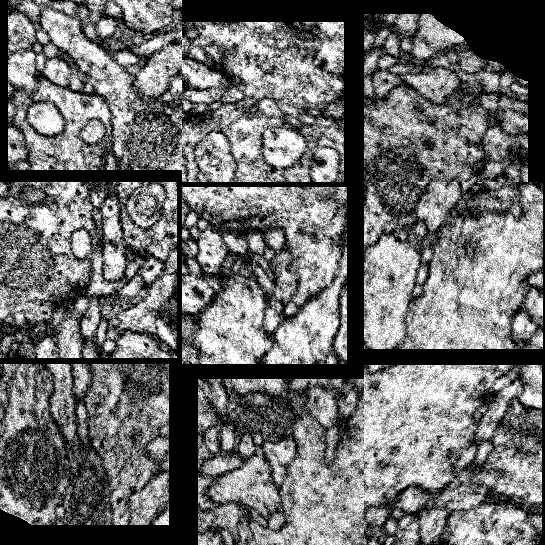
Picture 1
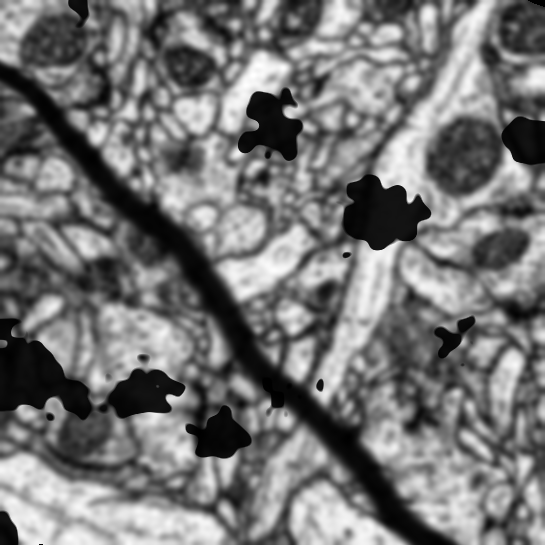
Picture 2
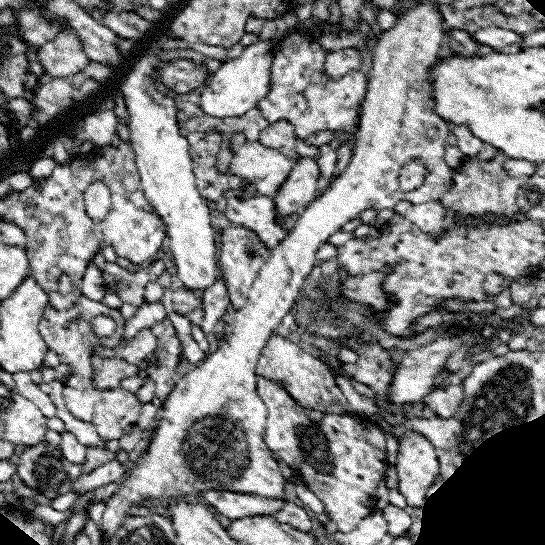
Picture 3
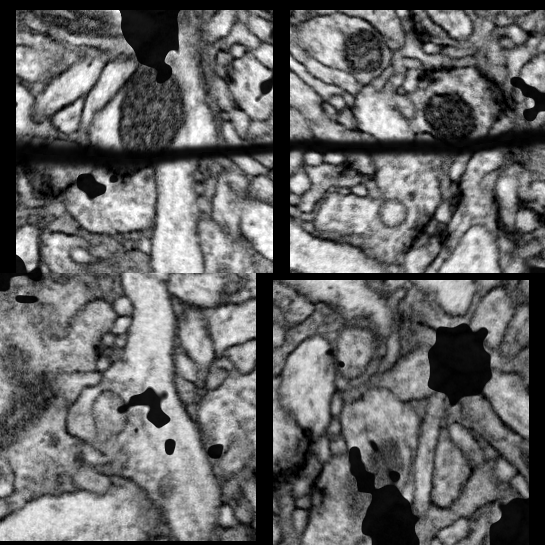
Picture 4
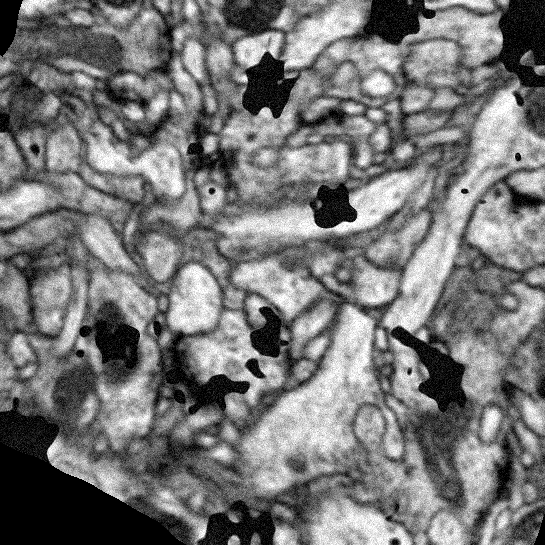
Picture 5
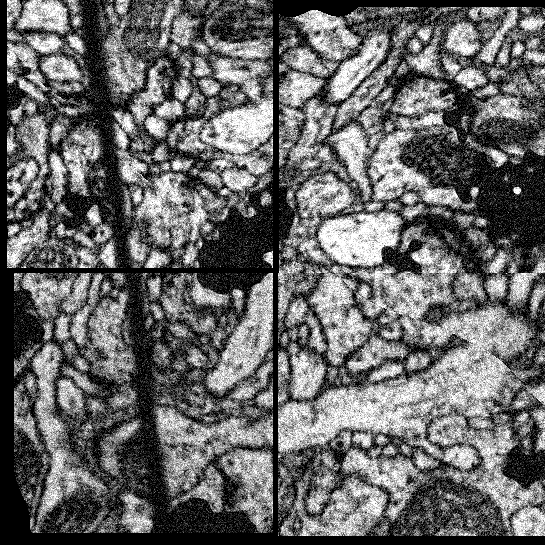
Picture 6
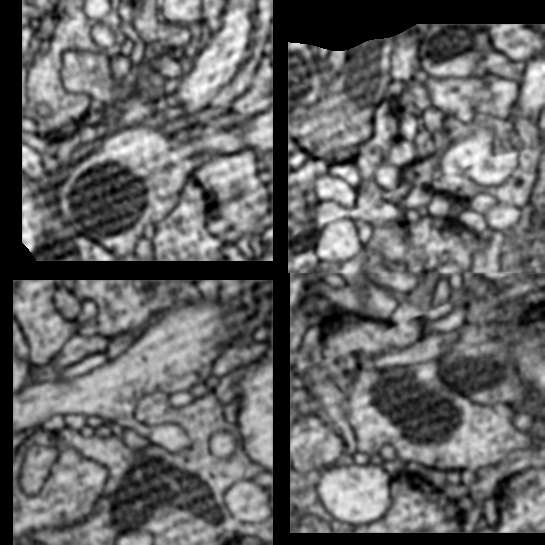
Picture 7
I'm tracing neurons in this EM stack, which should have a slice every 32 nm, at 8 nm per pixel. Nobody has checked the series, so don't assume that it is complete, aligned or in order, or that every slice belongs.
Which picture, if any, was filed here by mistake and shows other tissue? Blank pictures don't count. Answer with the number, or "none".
1

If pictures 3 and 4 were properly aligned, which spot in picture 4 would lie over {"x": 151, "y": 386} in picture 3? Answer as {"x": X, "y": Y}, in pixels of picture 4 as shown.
{"x": 241, "y": 132}

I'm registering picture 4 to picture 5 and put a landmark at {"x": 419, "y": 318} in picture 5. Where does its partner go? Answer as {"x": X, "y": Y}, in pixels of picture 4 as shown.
{"x": 132, "y": 292}

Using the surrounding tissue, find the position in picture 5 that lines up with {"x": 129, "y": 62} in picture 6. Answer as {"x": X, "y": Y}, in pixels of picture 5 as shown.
{"x": 129, "y": 55}

